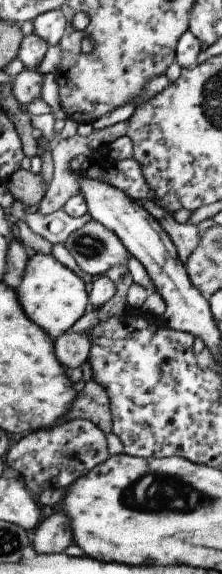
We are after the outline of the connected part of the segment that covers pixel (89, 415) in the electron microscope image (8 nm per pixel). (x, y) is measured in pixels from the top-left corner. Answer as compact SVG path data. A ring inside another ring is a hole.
M93 378L85 384L59 423L77 418L92 421L106 434L113 431L109 396L104 386Z

